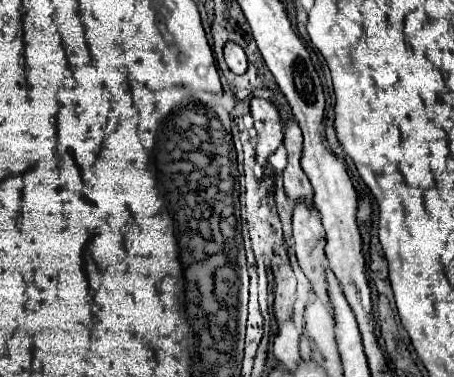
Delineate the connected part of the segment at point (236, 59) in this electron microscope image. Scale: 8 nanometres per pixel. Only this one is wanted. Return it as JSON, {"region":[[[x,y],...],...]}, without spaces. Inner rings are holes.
{"region":[[[228,41],[228,43],[224,45],[224,59],[226,59],[226,65],[230,67],[230,71],[236,73],[236,75],[244,73],[246,67],[248,67],[244,49],[242,49],[238,43],[234,43],[234,41]]]}

